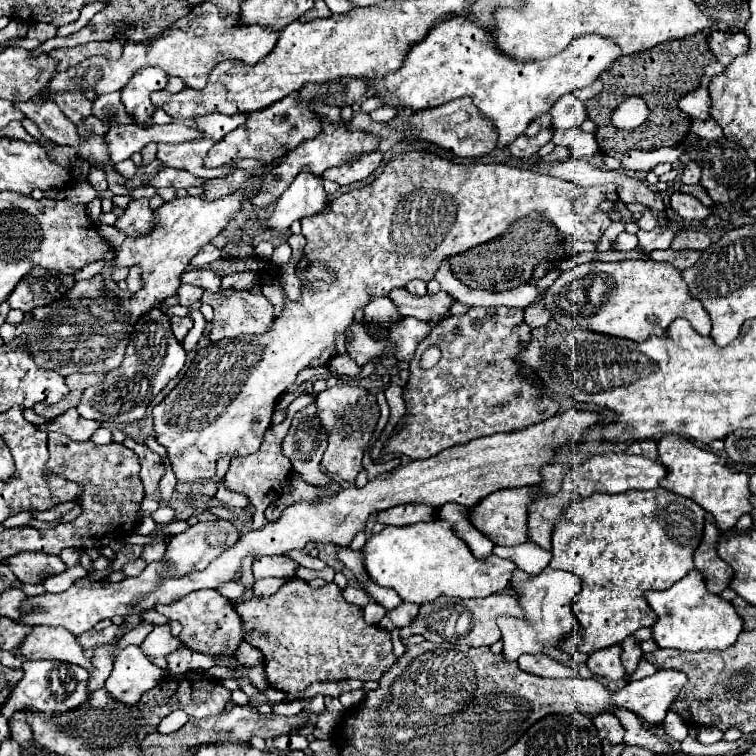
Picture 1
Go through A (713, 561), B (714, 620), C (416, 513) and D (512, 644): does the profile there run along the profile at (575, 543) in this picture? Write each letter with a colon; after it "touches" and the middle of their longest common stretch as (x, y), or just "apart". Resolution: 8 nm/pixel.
A: touches (699, 541)
B: touches (661, 590)
C: apart
D: touches (571, 601)

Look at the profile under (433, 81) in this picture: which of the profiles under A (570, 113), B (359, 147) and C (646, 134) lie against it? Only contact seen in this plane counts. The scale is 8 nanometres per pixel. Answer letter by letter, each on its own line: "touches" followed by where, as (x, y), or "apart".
A: touches (557, 99)
B: apart
C: touches (608, 66)

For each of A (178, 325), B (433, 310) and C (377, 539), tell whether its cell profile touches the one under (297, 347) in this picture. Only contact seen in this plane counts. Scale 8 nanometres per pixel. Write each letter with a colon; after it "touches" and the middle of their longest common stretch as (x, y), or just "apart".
A: apart
B: touches (395, 289)
C: apart

